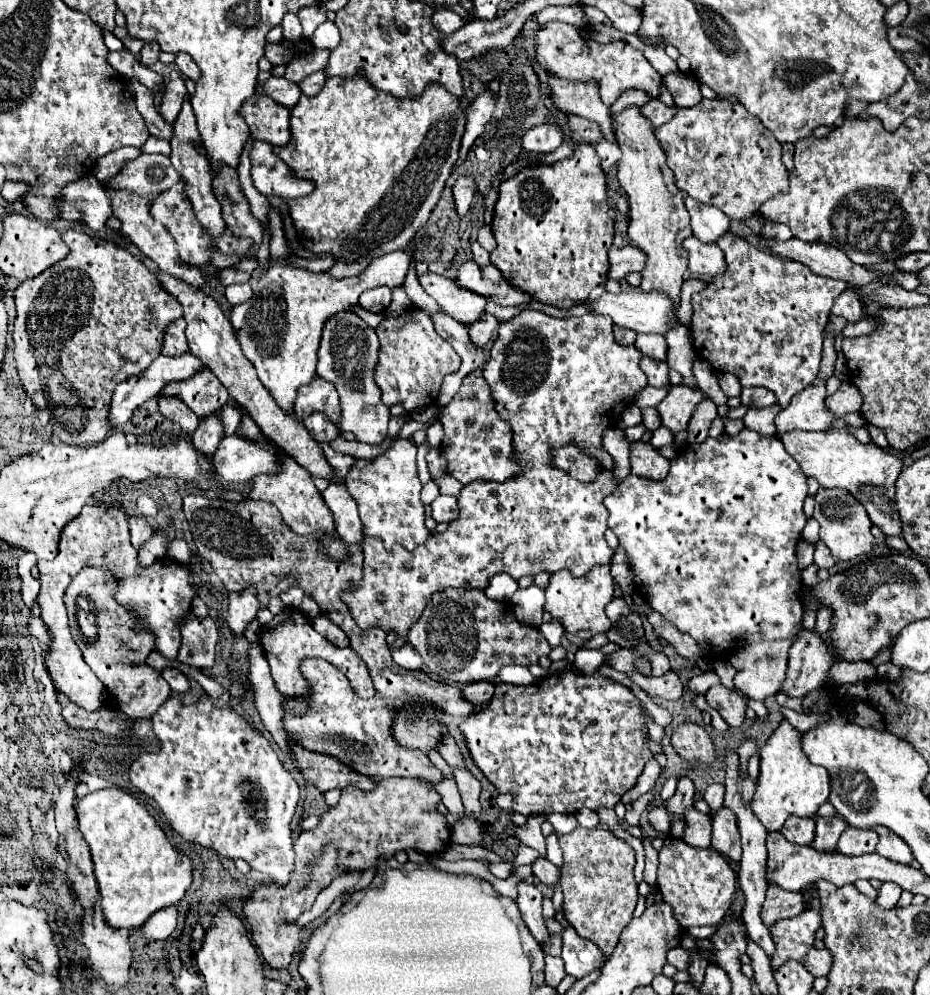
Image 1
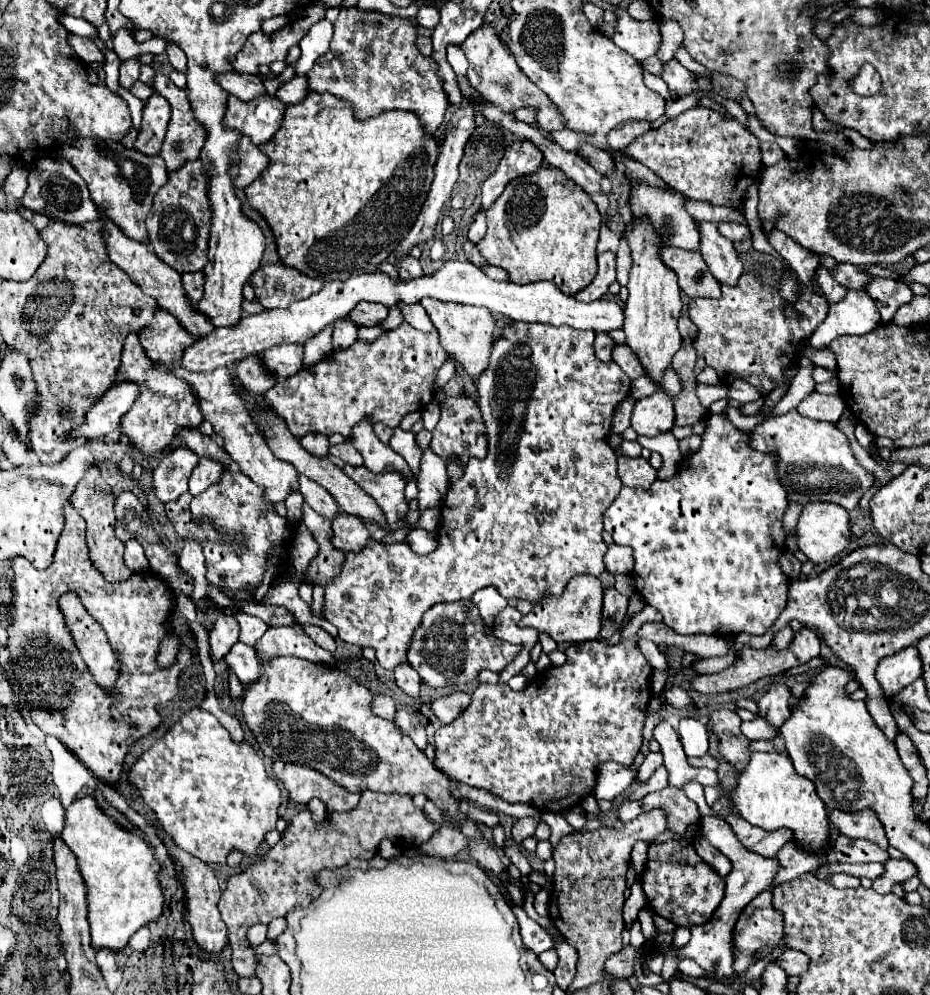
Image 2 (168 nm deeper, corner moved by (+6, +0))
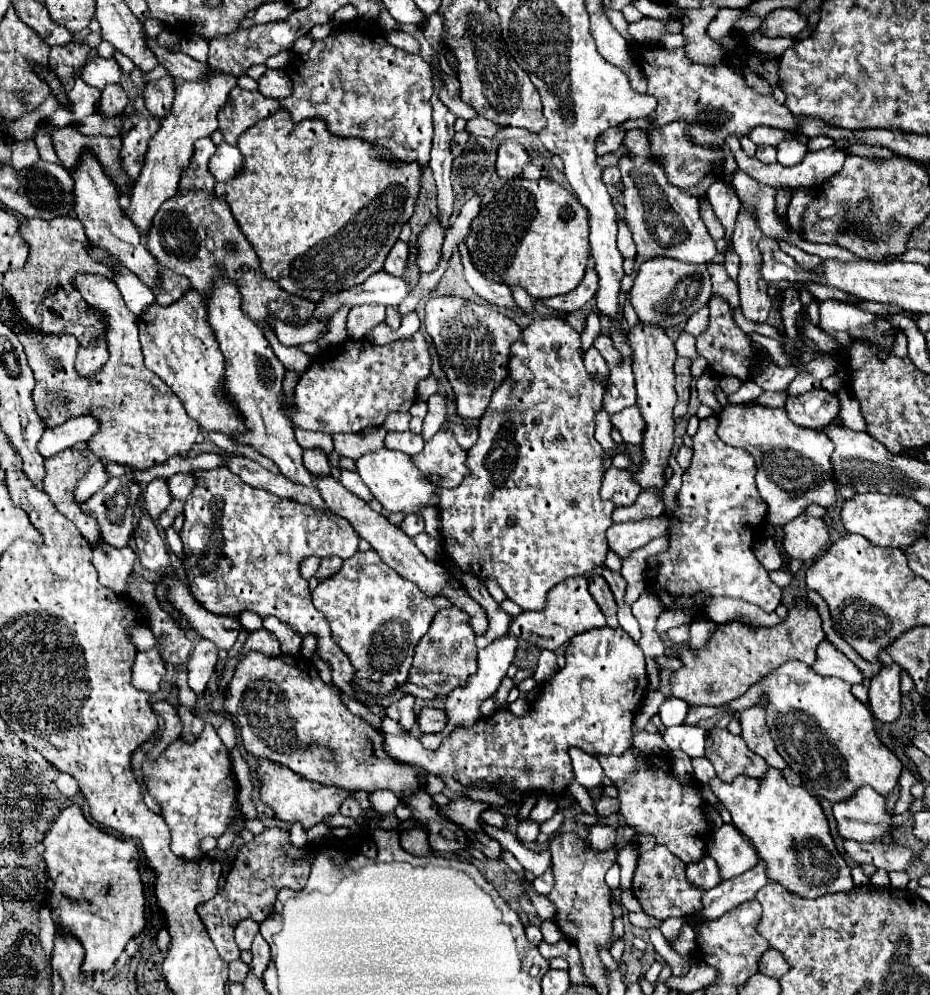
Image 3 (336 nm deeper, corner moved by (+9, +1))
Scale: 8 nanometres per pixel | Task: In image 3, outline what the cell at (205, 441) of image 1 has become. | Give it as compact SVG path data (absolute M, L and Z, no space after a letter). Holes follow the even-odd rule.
M158 477L146 485L144 501L140 503L140 507L146 507L152 517L160 517L164 513L164 509L170 505L170 501L172 501L172 497L170 497L170 489L168 489L168 479Z

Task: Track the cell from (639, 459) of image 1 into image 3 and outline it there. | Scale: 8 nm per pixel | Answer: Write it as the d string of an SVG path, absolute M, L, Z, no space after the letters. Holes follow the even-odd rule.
M614 465L608 467L602 481L602 497L612 499L618 507L632 505L640 495L640 483L634 481L634 473L628 469L618 469Z

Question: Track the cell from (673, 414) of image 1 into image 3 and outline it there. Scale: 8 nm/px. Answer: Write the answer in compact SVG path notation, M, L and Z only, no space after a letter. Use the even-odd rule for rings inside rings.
M632 405L632 407L612 415L610 421L612 421L612 425L616 425L620 429L624 443L632 443L632 445L640 445L642 443L646 423L644 423L644 417L640 415L638 405Z

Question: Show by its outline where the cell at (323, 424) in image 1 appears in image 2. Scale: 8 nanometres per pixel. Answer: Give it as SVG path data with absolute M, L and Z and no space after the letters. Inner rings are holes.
M307 434L299 442L313 456L319 456L319 458L327 458L329 456L329 440L323 434Z

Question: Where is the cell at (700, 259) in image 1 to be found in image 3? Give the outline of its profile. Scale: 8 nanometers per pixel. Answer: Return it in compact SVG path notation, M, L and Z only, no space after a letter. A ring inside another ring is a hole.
M652 257L640 265L638 275L632 285L632 305L638 319L650 325L660 325L664 329L686 323L698 309L706 307L712 297L712 281L706 265L680 263L668 257Z

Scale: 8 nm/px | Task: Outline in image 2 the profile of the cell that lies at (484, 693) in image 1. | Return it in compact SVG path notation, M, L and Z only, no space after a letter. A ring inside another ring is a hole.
M453 692L453 694L445 696L445 698L433 700L431 702L431 712L437 716L437 720L441 724L449 724L469 706L469 702L471 702L469 694L465 694L465 692Z

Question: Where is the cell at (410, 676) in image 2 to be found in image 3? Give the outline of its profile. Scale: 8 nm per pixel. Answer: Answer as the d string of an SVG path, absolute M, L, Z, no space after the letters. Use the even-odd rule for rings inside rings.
M404 695L404 697L400 697L396 703L392 703L392 705L386 709L388 717L400 721L402 727L410 729L410 727L414 725L414 721L416 721L416 715L414 715L414 711L412 711L414 701L416 701L414 695Z

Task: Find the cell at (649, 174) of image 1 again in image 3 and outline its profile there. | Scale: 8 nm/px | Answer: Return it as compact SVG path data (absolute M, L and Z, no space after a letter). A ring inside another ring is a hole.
M638 321L634 327L628 329L626 333L628 345L632 349L632 369L636 377L636 391L638 399L636 405L640 407L644 421L646 421L646 431L644 431L644 463L640 465L638 473L634 479L642 485L642 489L648 487L658 487L662 489L666 479L664 479L664 469L668 465L670 449L674 443L674 417L672 409L676 405L676 389L674 389L674 361L676 361L676 347L674 341L666 335L666 331L658 325L648 325Z

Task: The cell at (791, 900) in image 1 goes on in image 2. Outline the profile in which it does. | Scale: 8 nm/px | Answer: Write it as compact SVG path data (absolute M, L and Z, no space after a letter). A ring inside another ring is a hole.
M763 892L745 906L745 910L741 912L735 924L735 930L733 930L733 954L735 954L733 970L735 974L743 974L755 962L757 952L763 950L765 946L777 948L781 944L781 938L783 938L783 914L771 906L771 894Z

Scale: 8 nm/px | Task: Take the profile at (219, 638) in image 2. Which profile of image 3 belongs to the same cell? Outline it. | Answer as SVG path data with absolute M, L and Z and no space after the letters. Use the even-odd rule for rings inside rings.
M200 639L188 659L188 685L194 689L194 693L202 693L206 689L206 683L214 673L216 661L218 647L208 639Z

